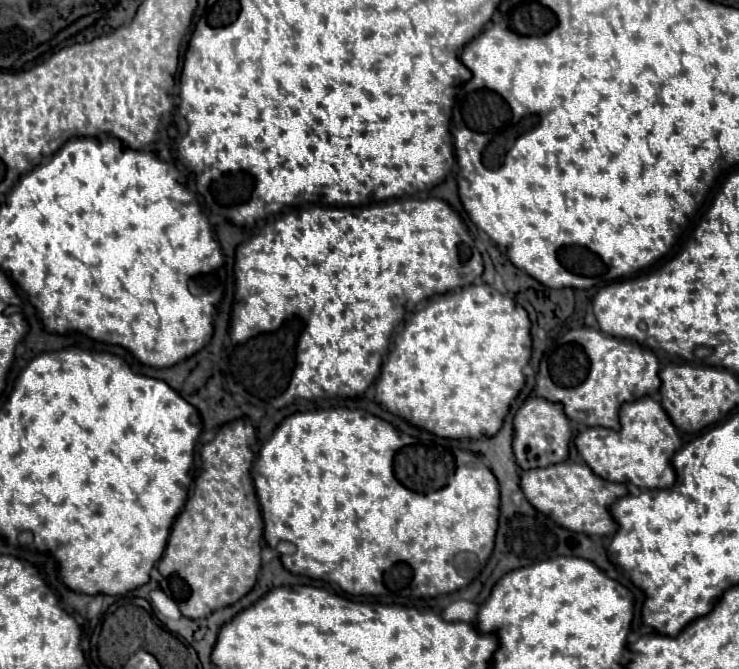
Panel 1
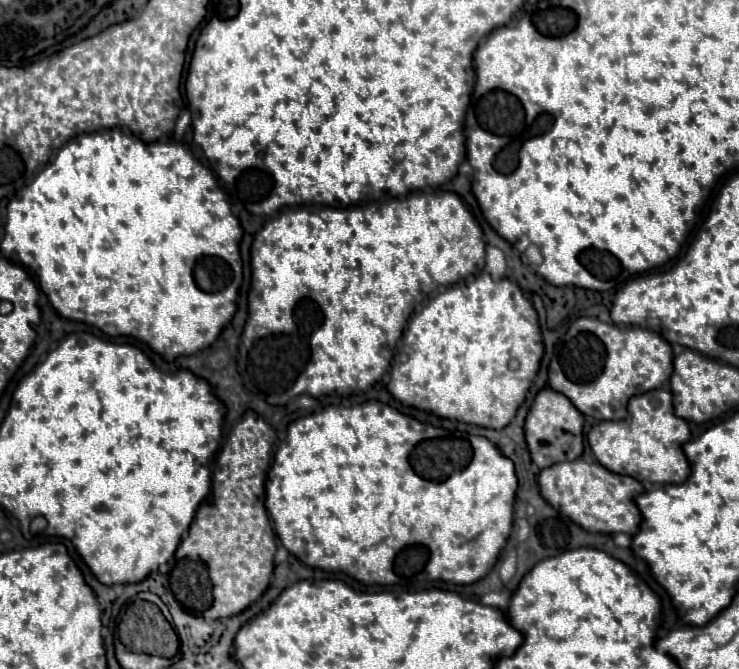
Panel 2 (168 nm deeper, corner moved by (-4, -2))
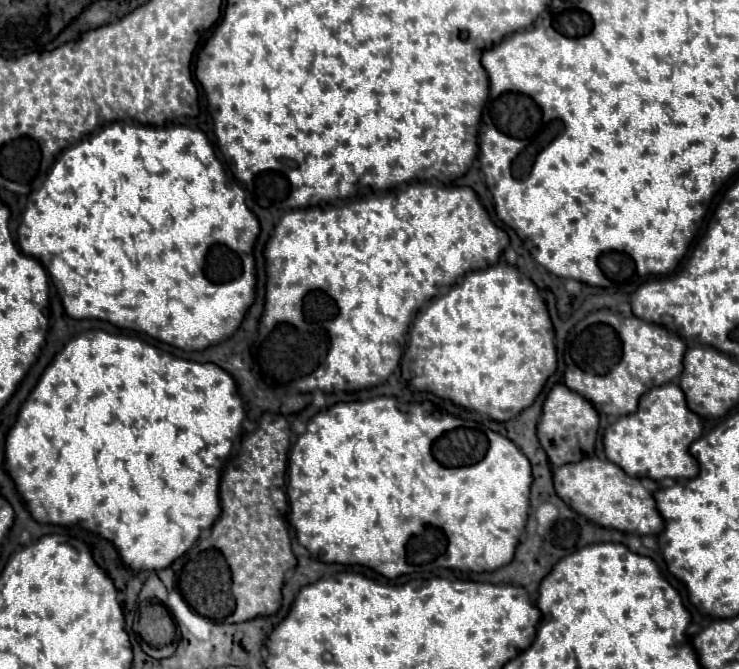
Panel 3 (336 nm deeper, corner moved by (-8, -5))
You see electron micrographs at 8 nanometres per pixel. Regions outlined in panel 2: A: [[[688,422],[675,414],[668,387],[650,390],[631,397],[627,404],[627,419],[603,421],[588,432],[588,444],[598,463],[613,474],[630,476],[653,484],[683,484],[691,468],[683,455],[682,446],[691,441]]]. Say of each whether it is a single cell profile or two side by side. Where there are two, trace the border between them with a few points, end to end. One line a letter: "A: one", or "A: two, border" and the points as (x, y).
A: one

